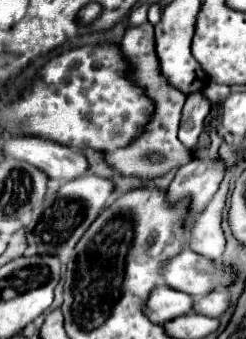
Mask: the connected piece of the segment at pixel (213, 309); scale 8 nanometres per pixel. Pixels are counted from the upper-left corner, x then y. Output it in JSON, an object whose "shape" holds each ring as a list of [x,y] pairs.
{"shape":[[[224,289],[210,291],[208,295],[194,299],[194,311],[206,317],[220,317],[226,307],[228,307],[228,293]]]}

